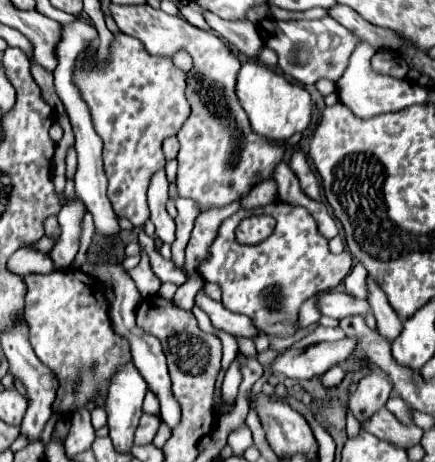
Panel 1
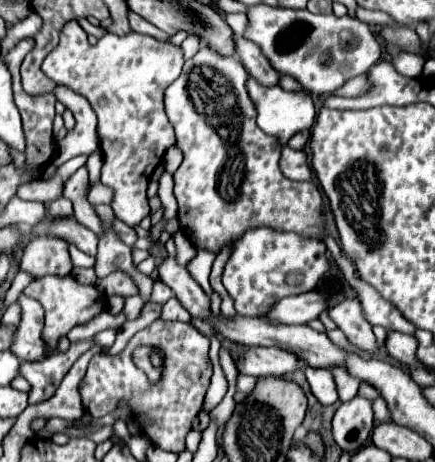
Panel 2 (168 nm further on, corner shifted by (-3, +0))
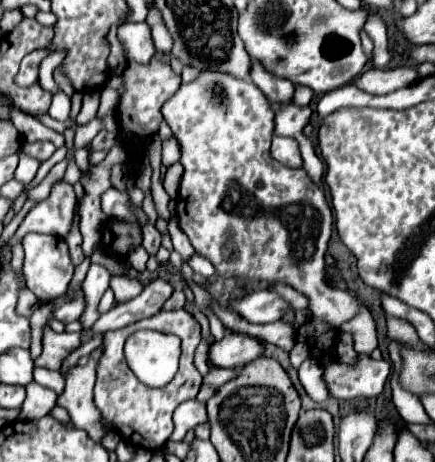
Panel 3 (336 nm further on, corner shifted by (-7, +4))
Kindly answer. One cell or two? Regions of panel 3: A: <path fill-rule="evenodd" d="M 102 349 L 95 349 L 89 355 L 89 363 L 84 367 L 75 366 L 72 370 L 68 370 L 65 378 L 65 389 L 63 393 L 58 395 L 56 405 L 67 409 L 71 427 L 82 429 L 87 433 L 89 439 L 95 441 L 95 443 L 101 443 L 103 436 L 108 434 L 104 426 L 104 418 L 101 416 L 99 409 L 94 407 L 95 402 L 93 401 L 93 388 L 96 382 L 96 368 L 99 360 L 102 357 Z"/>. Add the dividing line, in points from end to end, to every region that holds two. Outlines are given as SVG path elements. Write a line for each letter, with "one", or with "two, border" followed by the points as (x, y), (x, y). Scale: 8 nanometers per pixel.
A: one

